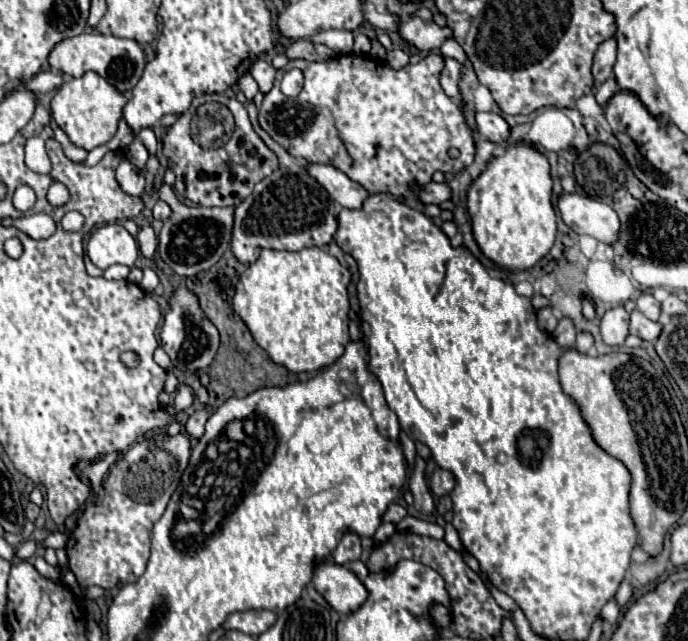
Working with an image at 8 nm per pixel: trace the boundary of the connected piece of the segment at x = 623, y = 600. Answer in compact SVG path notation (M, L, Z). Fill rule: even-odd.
M622 582L618 587L615 598L620 607L624 607L632 598L633 590L631 584Z

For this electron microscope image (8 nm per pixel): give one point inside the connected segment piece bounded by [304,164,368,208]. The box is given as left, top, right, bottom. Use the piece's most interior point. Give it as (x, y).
(349, 194)

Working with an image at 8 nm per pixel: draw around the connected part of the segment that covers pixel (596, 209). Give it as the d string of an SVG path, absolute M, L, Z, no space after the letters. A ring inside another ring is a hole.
M562 192L558 196L558 210L564 224L568 224L576 234L588 234L606 244L612 244L618 236L620 220L604 202L582 194Z

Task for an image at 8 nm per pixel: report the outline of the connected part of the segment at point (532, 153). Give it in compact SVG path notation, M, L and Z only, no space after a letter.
M518 144L510 146L504 152L504 156L494 158L468 190L468 214L472 218L472 234L482 254L496 266L508 268L510 272L528 270L534 264L538 264L550 252L556 238L556 212L550 198L552 198L550 164L546 156L540 154L536 148L528 148L528 144Z

